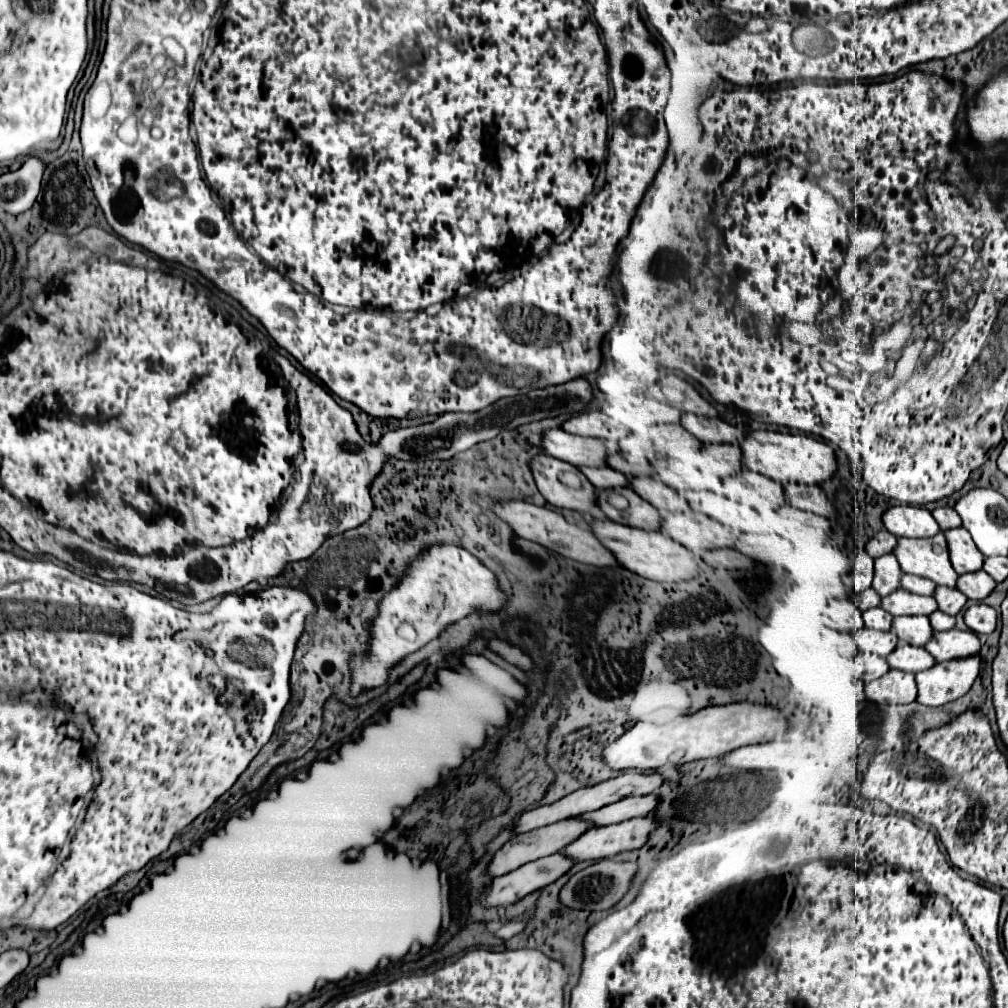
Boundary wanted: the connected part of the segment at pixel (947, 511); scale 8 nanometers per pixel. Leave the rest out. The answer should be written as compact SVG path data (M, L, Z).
M945 506L945 508L935 508L935 510L931 510L931 514L933 514L933 518L937 520L937 524L941 526L941 530L949 530L949 528L961 526L959 514L957 514L953 508L949 508L949 506Z

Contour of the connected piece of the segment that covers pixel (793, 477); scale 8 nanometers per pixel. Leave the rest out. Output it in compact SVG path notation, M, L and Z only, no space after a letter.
M753 430L739 440L743 454L743 466L759 472L775 482L805 482L819 484L833 476L837 470L837 460L833 448L821 440L815 440L805 434L781 434L771 430Z

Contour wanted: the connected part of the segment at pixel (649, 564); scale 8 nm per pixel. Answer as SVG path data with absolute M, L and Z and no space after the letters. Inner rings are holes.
M591 518L589 528L595 534L595 538L601 540L601 544L607 550L611 550L611 554L615 556L615 560L621 566L625 566L627 570L631 570L643 578L657 580L657 582L679 582L679 580L693 578L701 568L701 564L693 552L689 552L675 540L667 538L663 532L641 530L641 528L625 526L625 524L607 520L607 518Z

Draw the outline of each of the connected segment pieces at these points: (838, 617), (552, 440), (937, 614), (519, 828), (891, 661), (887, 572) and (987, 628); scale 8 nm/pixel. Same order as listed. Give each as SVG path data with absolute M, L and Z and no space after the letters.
M839 600L837 602L837 612L827 620L827 626L835 628L835 630L843 630L843 632L855 632L859 628L863 628L863 618L861 618L861 610L857 606L853 606L851 600Z
M547 428L541 432L543 452L569 462L573 466L605 466L609 442L599 438L585 438L565 432L563 428Z
M935 610L933 614L929 614L929 622L933 624L933 630L949 630L955 626L955 618L941 610Z
M625 772L613 780L607 780L607 782L601 782L597 786L589 786L589 788L581 788L577 792L571 792L569 796L553 802L553 804L547 804L547 806L537 806L533 810L527 810L521 814L521 818L517 820L517 824L511 828L513 836L517 834L525 834L529 830L535 830L535 828L541 828L541 826L549 826L549 824L555 824L559 820L567 820L571 816L579 816L579 814L585 814L585 812L591 812L591 810L597 810L597 808L603 808L607 804L613 804L617 800L623 800L627 796L639 796L639 794L651 794L655 792L659 786L661 786L663 778L659 774L641 774L641 772Z
M899 644L893 654L887 656L887 664L901 672L919 672L925 668L931 668L935 664L935 658L925 648L915 648L909 644Z
M883 554L881 558L875 558L875 576L873 576L873 590L879 596L891 594L895 588L899 588L901 568L893 554Z
M971 604L963 618L967 628L975 634L991 634L997 624L997 612L987 604Z

